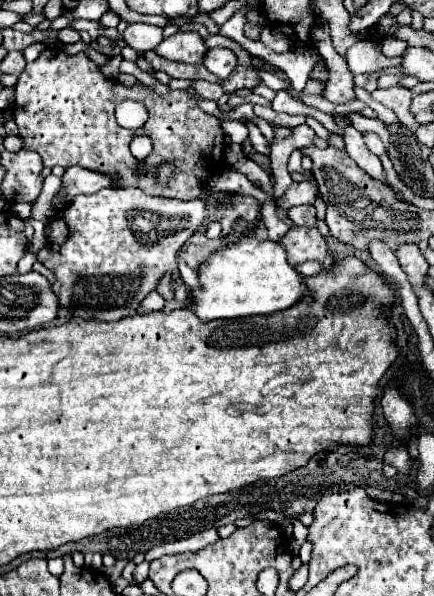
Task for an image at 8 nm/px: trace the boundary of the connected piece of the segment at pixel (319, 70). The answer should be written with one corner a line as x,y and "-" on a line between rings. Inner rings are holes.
318,60
316,66
314,66
314,70
312,70
312,74
310,74
310,78
320,80
322,84
326,84
328,82
328,74
330,74
330,70
326,66
326,60

